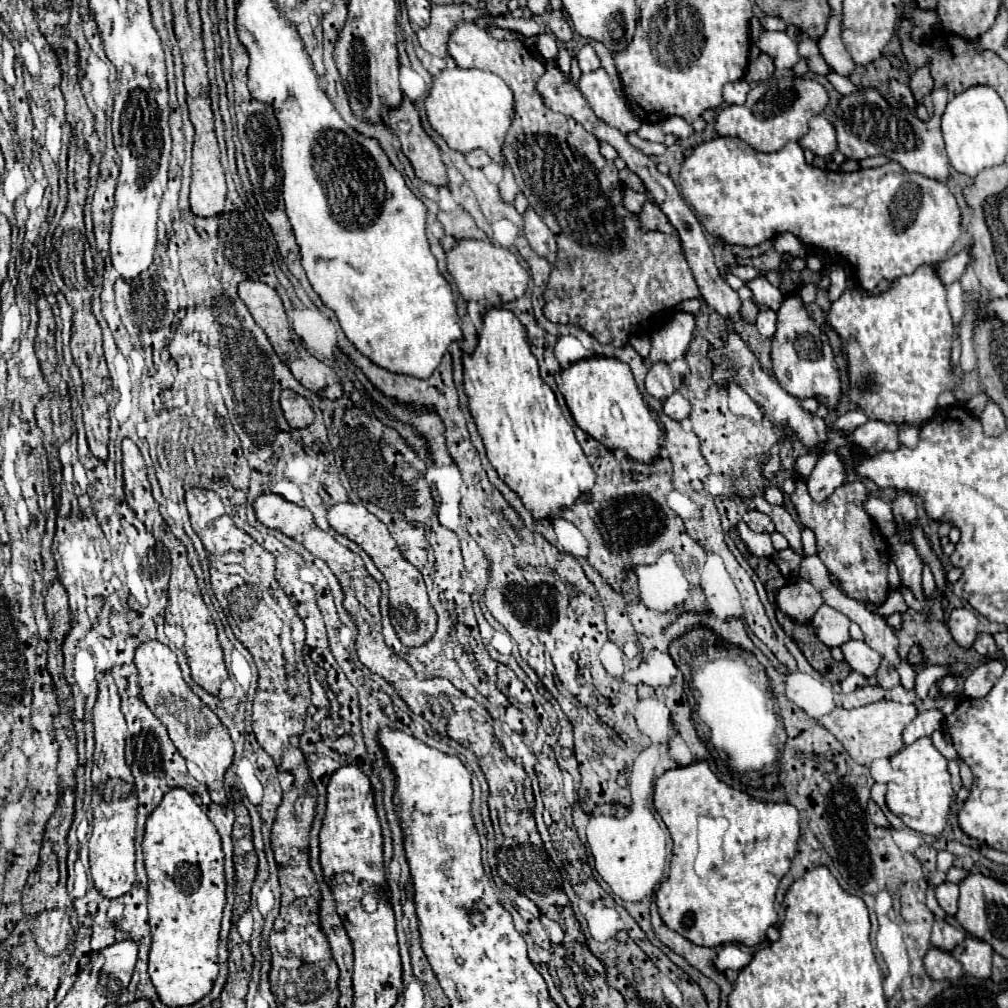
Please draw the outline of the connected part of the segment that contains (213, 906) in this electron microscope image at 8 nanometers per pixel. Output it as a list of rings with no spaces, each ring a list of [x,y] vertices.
[[[185,789],[167,791],[149,815],[145,823],[143,857],[149,877],[149,927],[153,941],[149,951],[149,977],[161,1003],[167,1007],[193,1005],[213,989],[213,981],[219,973],[217,945],[225,907],[225,873],[219,833]]]

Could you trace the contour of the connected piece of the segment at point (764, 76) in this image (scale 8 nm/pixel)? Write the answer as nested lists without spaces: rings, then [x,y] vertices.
[[[761,53],[757,59],[751,59],[751,61],[749,61],[745,79],[747,79],[747,83],[755,85],[755,83],[759,83],[759,81],[767,81],[767,79],[771,79],[771,77],[773,77],[773,71],[775,71],[775,67],[773,67],[771,57]]]

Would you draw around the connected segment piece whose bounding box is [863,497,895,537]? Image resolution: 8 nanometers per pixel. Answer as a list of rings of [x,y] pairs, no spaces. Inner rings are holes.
[[[869,497],[865,503],[863,503],[865,511],[877,521],[877,527],[879,531],[883,531],[885,537],[891,537],[895,533],[895,525],[893,525],[893,515],[891,515],[891,505],[877,499],[877,497]]]

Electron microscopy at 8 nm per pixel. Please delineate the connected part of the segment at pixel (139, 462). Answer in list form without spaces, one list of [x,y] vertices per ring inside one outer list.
[[[123,439],[123,479],[127,505],[135,511],[137,519],[145,523],[147,531],[161,541],[165,533],[165,523],[159,515],[159,505],[151,495],[145,461],[131,439]]]

